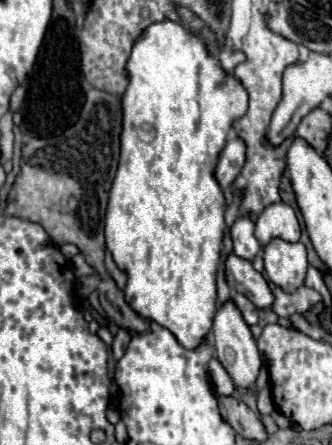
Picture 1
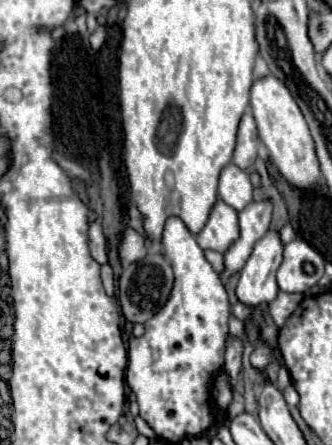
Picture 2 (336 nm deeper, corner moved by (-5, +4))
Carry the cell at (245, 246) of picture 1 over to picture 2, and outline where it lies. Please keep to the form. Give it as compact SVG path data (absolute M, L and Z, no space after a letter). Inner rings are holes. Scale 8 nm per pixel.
M233 163L225 165L219 173L219 197L237 211L249 205L253 201L253 185L247 171Z

